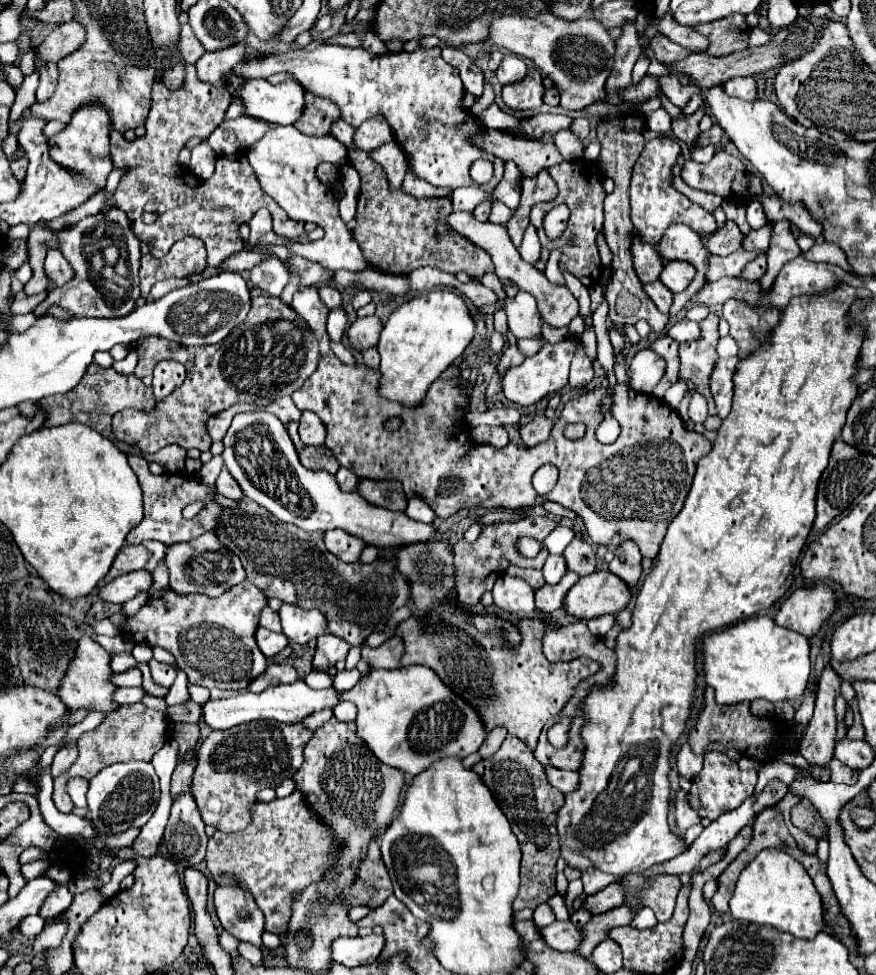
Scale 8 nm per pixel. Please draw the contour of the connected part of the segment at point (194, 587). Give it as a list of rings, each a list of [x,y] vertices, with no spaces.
[[[207,532],[191,542],[181,542],[169,546],[165,552],[165,566],[169,568],[169,588],[177,594],[193,594],[203,592],[209,596],[219,596],[231,586],[245,580],[245,570],[231,552],[227,552],[213,532]]]

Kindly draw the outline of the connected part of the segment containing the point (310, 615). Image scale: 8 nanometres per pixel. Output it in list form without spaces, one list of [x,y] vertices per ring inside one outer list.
[[[281,604],[279,618],[283,626],[283,634],[297,644],[307,644],[317,636],[327,632],[327,618],[319,610],[305,610],[291,604]]]

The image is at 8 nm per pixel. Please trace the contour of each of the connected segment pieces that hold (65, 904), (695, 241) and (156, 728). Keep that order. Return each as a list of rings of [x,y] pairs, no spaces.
[[[55,884],[55,890],[47,896],[47,902],[43,904],[43,908],[39,908],[39,916],[41,918],[55,918],[59,916],[63,910],[69,908],[73,896],[67,888],[67,884]]]
[[[683,224],[669,226],[663,232],[663,240],[657,244],[657,250],[665,262],[685,260],[685,262],[691,262],[697,271],[696,277],[690,285],[683,292],[674,294],[669,315],[676,315],[693,294],[703,286],[705,268],[707,268],[705,260],[707,260],[709,252],[703,246],[703,238],[699,238],[699,234],[695,234],[689,226],[683,226]]]
[[[137,702],[131,706],[119,706],[119,710],[113,710],[111,714],[107,714],[105,722],[101,726],[97,726],[91,732],[85,732],[77,746],[79,746],[79,756],[75,760],[75,764],[65,772],[53,778],[55,790],[53,790],[53,802],[57,806],[59,812],[71,814],[73,810],[73,802],[69,798],[69,794],[65,792],[65,782],[69,776],[95,776],[99,770],[103,770],[105,766],[111,766],[115,762],[129,762],[129,760],[151,760],[153,754],[160,750],[165,742],[167,730],[169,734],[170,719],[153,708],[147,708],[145,704]]]

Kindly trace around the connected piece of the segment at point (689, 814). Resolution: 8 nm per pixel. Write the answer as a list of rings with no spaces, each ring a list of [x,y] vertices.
[[[677,790],[677,794],[675,794],[675,824],[679,828],[679,833],[685,834],[689,827],[699,824],[699,822],[701,822],[699,814],[689,808],[687,794],[683,790]]]

